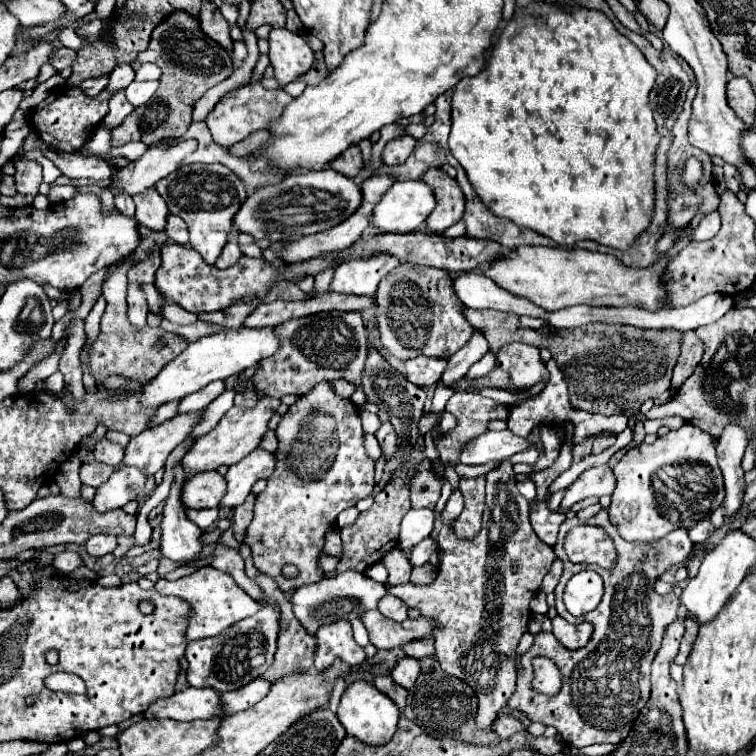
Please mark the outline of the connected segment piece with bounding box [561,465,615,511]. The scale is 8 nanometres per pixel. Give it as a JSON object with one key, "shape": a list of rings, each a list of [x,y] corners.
{"shape":[[[607,465],[587,469],[585,473],[581,473],[577,477],[575,483],[571,483],[565,489],[565,497],[561,501],[561,507],[565,511],[569,511],[577,501],[583,501],[587,497],[611,495],[613,489],[615,489],[615,477],[613,477],[613,471]]]}

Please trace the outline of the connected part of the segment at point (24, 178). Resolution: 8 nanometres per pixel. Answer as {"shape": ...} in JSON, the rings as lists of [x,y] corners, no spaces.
{"shape":[[[21,157],[21,159],[15,161],[13,179],[15,179],[15,187],[17,187],[19,193],[23,193],[23,195],[37,195],[39,193],[39,185],[43,183],[41,165]]]}

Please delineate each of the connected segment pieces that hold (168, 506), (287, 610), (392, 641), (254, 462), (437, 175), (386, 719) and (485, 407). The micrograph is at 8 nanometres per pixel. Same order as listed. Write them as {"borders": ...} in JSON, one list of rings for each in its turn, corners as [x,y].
{"borders":[[[[177,465],[175,481],[163,509],[161,553],[163,557],[175,561],[177,565],[191,565],[199,561],[203,543],[201,543],[201,529],[185,517],[185,507],[181,503],[183,483],[185,475],[181,465]]],[[[241,545],[239,553],[241,553],[243,561],[245,561],[245,573],[247,573],[247,577],[255,579],[255,581],[259,583],[259,587],[265,591],[265,595],[267,595],[269,599],[275,599],[275,601],[279,603],[279,607],[281,607],[281,633],[279,633],[279,637],[277,637],[277,655],[275,655],[275,659],[273,659],[273,665],[267,669],[265,675],[261,675],[261,679],[265,679],[265,681],[271,683],[271,681],[277,681],[279,677],[285,677],[285,675],[295,675],[295,673],[309,673],[309,671],[313,671],[315,637],[309,635],[309,633],[301,627],[301,623],[293,617],[291,603],[289,603],[289,599],[281,593],[281,589],[277,587],[277,583],[273,583],[271,577],[265,577],[263,573],[259,573],[259,571],[255,569],[253,557],[251,557],[251,551],[249,551],[249,545]]],[[[365,611],[359,615],[359,619],[363,621],[369,633],[369,643],[377,649],[401,647],[413,639],[433,635],[433,621],[425,617],[419,617],[415,621],[405,619],[403,623],[393,623],[377,611]]],[[[253,449],[245,459],[231,465],[225,481],[227,481],[227,493],[219,501],[219,509],[235,509],[245,501],[245,497],[251,493],[251,487],[259,479],[267,479],[275,471],[275,455],[267,453],[265,449]]],[[[429,169],[427,173],[421,175],[421,181],[425,181],[433,189],[433,195],[437,197],[437,205],[429,215],[429,221],[425,221],[425,225],[433,233],[443,233],[447,227],[451,227],[463,217],[465,197],[457,181],[451,179],[441,169]]],[[[367,681],[351,683],[341,695],[341,703],[337,707],[337,717],[339,717],[339,723],[345,727],[345,731],[369,745],[385,745],[397,729],[399,715],[401,711],[397,709],[397,705],[393,705],[389,697],[385,697],[375,685]]],[[[457,391],[449,401],[447,401],[447,411],[451,411],[457,417],[457,427],[451,429],[443,439],[435,441],[435,447],[441,453],[441,461],[453,461],[457,463],[459,451],[463,445],[485,433],[487,423],[491,419],[507,419],[509,417],[509,407],[505,403],[473,395],[473,393],[463,393]]]]}

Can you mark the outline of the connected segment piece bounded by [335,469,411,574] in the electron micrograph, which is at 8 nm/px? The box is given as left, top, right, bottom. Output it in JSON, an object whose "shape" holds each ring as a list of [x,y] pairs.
{"shape":[[[397,469],[393,479],[385,485],[385,489],[375,495],[373,507],[369,511],[361,513],[355,525],[350,525],[340,530],[344,550],[339,557],[339,564],[335,569],[336,573],[339,574],[348,569],[364,572],[373,562],[374,554],[377,555],[377,561],[381,561],[381,557],[389,549],[393,549],[397,545],[397,541],[399,541],[399,525],[401,525],[403,515],[409,509],[411,509],[409,475],[403,473],[403,469]]]}

